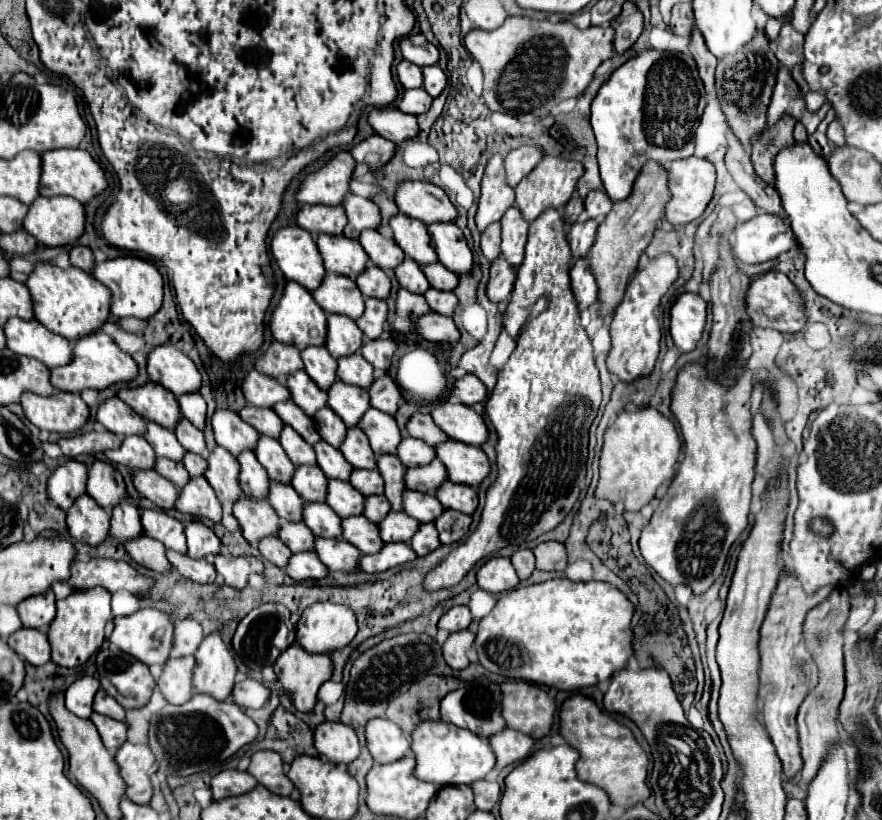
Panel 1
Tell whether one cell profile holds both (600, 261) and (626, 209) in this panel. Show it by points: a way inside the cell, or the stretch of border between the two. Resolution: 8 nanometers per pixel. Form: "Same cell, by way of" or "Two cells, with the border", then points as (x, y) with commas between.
Same cell, by way of (617, 237)

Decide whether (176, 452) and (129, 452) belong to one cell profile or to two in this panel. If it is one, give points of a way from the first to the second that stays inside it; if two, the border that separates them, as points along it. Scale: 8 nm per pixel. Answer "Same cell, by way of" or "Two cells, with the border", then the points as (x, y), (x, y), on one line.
Two cells, with the border (145, 437), (147, 439), (147, 442), (149, 442), (149, 444), (153, 447), (156, 457)

